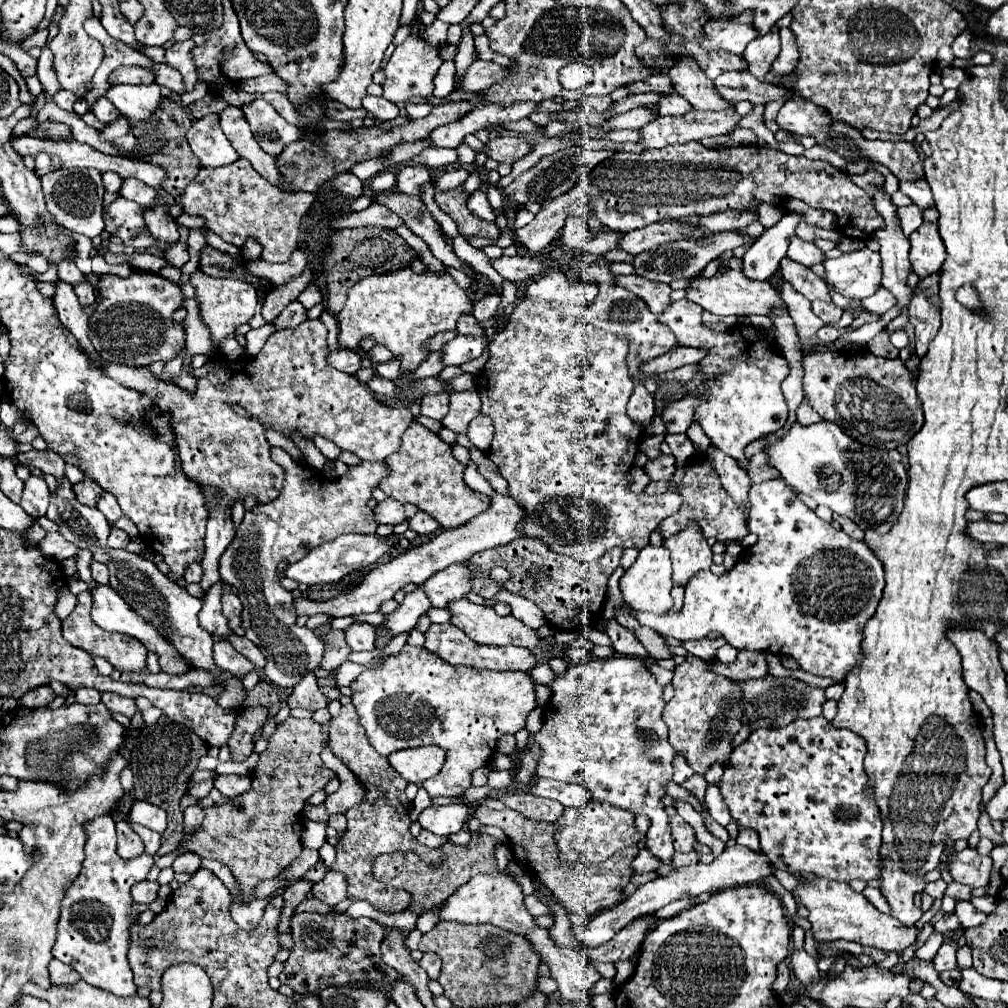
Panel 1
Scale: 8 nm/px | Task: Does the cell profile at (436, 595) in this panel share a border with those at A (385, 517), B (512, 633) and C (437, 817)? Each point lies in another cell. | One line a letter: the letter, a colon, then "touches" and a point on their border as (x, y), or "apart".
A: apart
B: touches (454, 600)
C: apart

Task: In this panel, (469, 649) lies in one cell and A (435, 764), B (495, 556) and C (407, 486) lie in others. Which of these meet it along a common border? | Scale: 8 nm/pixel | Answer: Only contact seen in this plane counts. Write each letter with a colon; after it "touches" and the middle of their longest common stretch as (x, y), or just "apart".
A: apart
B: apart
C: apart

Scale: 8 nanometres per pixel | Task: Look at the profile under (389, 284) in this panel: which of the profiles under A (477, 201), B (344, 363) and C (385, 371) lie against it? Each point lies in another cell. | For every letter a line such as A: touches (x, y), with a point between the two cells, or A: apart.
A: apart
B: touches (349, 348)
C: touches (400, 366)

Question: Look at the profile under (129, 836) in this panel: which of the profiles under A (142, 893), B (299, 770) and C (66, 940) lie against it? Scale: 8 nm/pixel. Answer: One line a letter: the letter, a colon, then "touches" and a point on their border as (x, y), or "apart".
A: apart
B: apart
C: touches (116, 847)

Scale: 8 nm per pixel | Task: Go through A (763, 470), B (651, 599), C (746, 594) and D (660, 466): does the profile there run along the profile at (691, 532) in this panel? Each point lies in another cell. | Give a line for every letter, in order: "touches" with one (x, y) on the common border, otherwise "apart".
A: apart
B: touches (671, 562)
C: touches (695, 574)
D: apart

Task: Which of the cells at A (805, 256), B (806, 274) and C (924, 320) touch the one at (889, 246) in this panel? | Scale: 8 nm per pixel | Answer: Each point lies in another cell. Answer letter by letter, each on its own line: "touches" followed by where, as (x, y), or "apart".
A: apart
B: apart
C: touches (908, 306)

